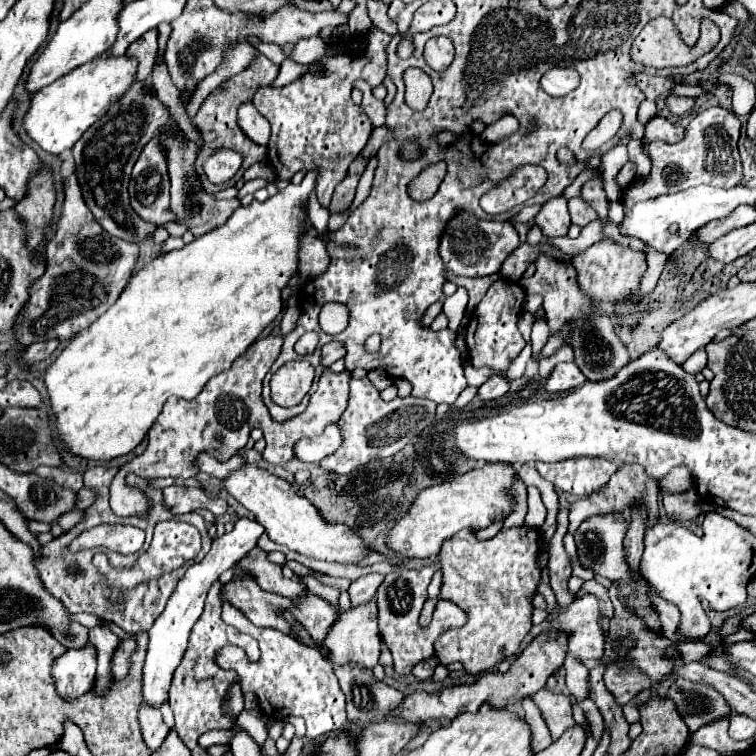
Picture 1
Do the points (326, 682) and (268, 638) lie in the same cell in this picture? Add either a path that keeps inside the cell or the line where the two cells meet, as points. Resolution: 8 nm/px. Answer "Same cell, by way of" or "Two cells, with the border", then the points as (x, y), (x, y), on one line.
Same cell, by way of (314, 673), (307, 677)

